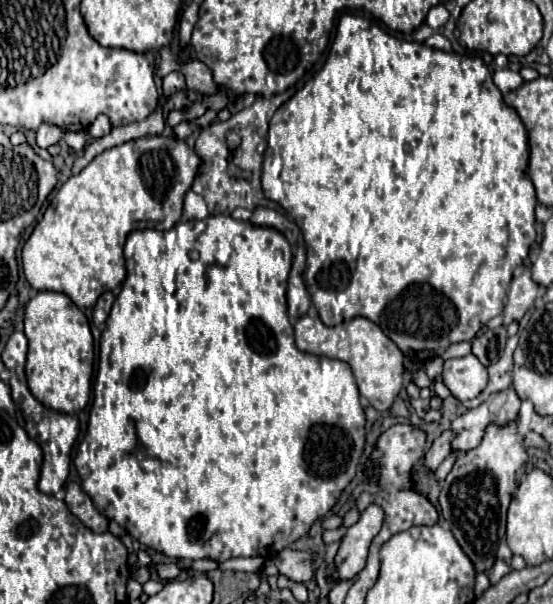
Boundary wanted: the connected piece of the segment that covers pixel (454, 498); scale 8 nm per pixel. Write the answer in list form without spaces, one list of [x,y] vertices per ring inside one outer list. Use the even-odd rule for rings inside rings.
[[[518,422],[508,426],[490,426],[482,444],[456,458],[440,492],[442,516],[452,526],[460,548],[472,560],[476,572],[488,572],[496,560],[498,544],[506,532],[506,510],[512,494],[526,474],[528,454],[518,436]]]

